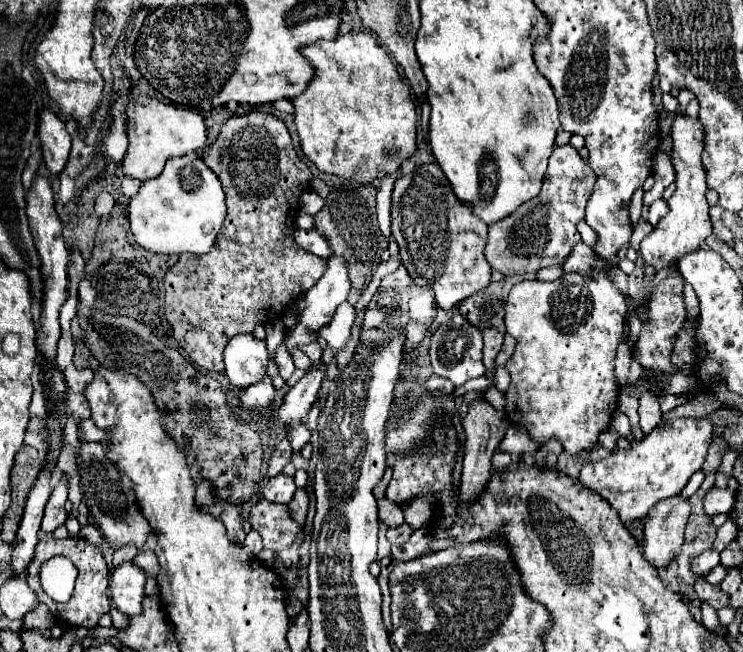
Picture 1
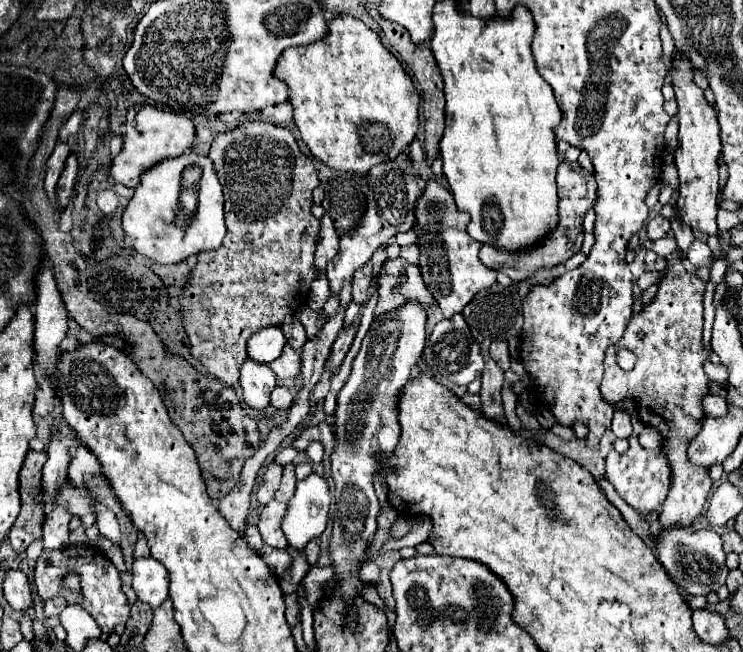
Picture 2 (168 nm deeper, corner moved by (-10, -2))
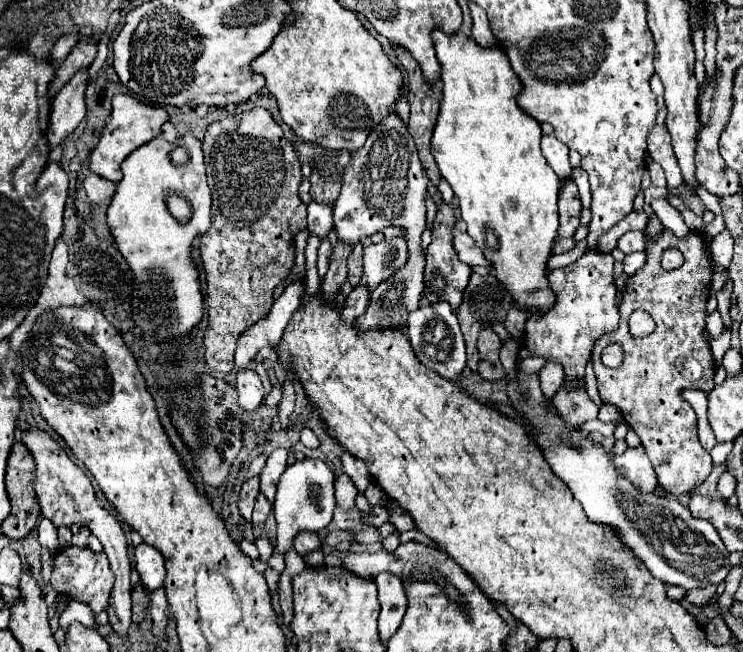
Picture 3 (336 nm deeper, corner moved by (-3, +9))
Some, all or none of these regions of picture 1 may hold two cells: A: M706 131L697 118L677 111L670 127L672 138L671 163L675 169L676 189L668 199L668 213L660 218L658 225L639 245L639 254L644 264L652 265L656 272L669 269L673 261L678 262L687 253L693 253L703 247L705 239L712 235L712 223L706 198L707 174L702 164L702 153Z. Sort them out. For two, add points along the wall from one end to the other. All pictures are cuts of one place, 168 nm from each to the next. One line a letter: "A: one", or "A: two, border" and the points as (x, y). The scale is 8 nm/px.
A: one

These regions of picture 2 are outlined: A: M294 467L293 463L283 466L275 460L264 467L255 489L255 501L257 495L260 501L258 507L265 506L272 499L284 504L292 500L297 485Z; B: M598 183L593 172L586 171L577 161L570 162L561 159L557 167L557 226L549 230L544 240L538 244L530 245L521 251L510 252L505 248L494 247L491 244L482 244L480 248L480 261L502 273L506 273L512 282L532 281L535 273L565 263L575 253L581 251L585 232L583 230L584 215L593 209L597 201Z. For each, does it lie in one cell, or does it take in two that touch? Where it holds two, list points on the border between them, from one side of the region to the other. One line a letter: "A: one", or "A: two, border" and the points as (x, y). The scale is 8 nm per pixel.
A: two, border (284, 466), (280, 482), (273, 498)
B: one

